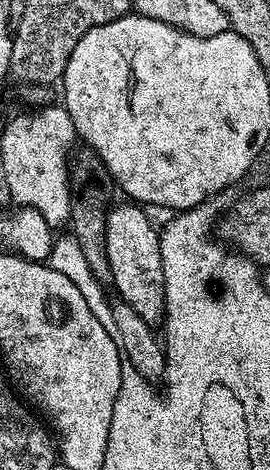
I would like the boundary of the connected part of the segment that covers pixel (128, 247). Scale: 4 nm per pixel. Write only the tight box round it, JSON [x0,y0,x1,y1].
[105,201,165,325]

